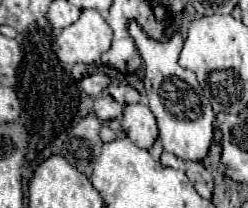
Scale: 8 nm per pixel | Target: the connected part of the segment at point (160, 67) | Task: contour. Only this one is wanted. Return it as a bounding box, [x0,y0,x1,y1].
[129,21,215,161]

